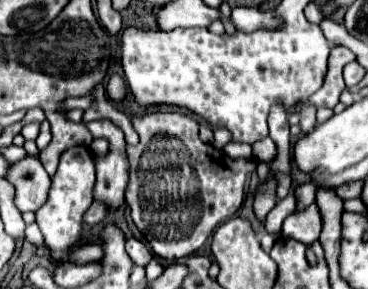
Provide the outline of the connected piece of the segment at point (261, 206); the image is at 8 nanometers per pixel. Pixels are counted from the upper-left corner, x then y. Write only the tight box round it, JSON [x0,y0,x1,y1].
[254,177,278,223]

